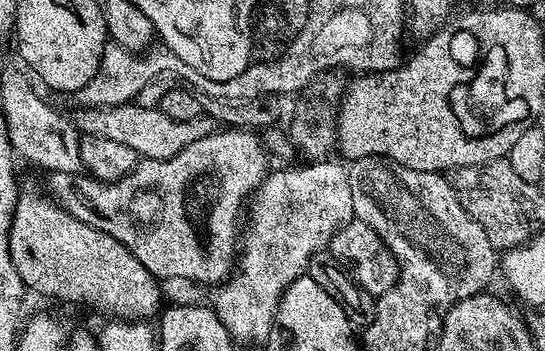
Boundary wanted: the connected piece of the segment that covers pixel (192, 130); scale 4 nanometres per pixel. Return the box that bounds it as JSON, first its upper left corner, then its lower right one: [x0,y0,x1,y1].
[74,101,214,160]

